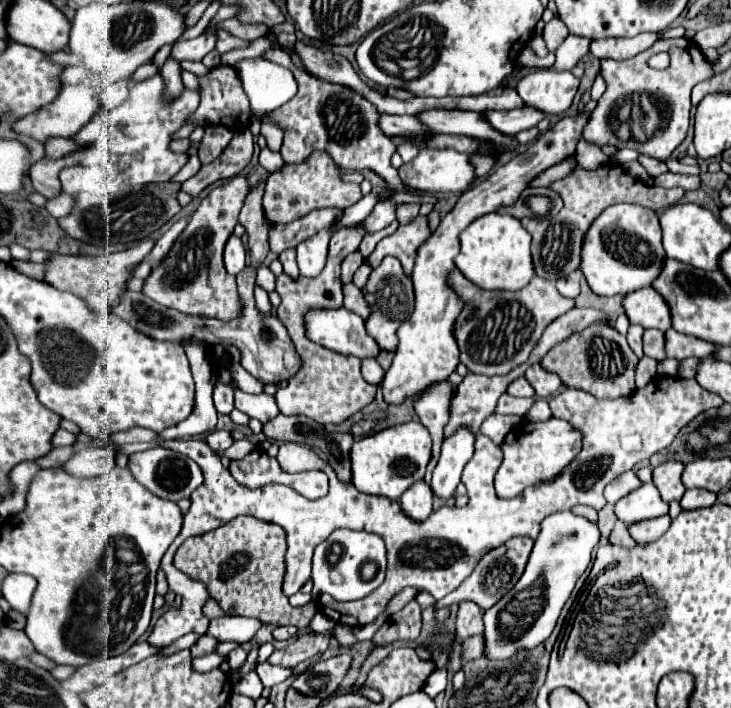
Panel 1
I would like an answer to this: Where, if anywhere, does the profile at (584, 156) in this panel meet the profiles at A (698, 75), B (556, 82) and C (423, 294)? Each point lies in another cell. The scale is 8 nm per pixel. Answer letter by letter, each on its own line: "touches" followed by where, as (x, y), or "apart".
A: touches (590, 141)
B: apart
C: touches (576, 145)

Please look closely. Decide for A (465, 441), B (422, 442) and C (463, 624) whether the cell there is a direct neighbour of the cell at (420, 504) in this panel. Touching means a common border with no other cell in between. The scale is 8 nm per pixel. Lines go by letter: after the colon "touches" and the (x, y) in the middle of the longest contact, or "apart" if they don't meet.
A: touches (431, 490)
B: touches (409, 488)
C: apart

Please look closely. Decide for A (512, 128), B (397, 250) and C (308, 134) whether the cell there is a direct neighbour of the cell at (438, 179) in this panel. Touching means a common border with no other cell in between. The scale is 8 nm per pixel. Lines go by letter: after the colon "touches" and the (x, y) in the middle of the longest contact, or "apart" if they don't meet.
A: apart
B: apart
C: touches (399, 177)

